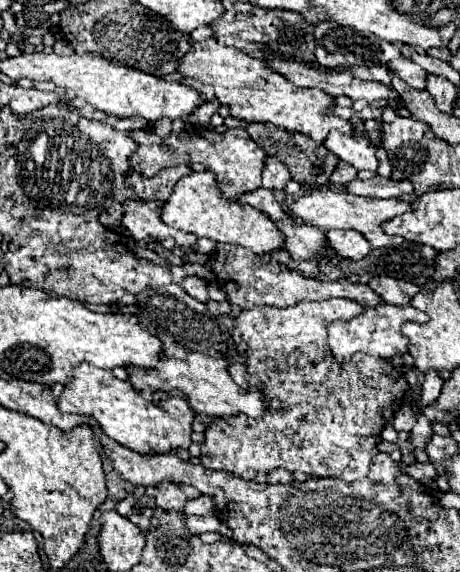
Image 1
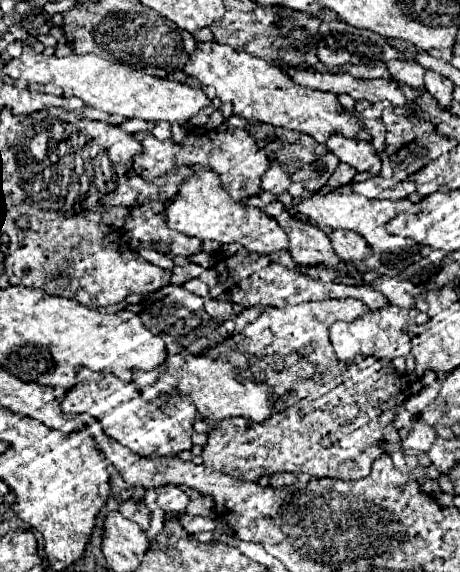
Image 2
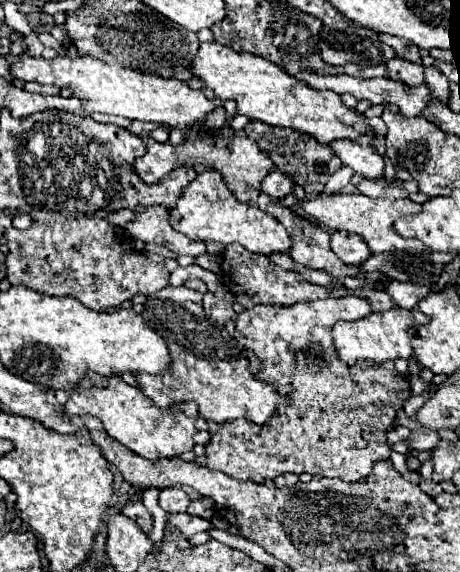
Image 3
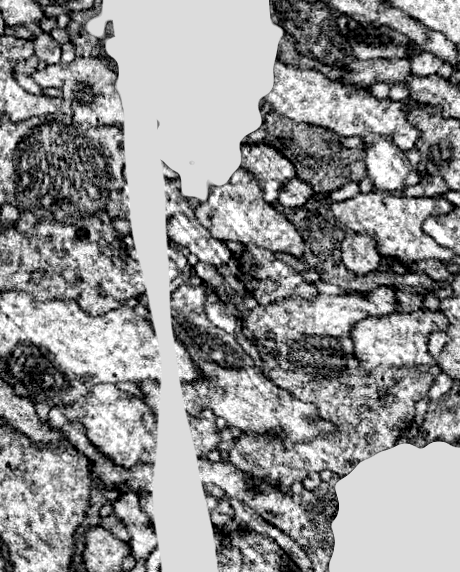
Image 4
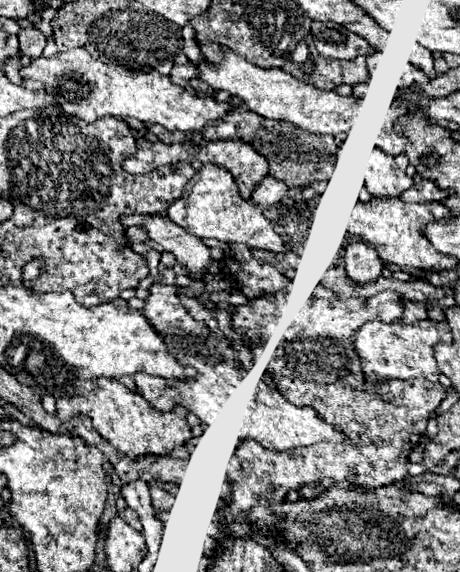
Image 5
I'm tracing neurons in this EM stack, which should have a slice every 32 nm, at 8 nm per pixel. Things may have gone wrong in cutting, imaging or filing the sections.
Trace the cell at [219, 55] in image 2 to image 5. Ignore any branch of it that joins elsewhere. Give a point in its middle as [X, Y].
[272, 94]

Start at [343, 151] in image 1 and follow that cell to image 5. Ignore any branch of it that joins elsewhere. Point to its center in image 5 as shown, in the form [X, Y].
[382, 178]

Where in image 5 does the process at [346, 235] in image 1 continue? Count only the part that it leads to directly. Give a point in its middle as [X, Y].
[363, 265]

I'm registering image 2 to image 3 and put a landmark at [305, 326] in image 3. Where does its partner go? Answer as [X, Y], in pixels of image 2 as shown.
[305, 326]

